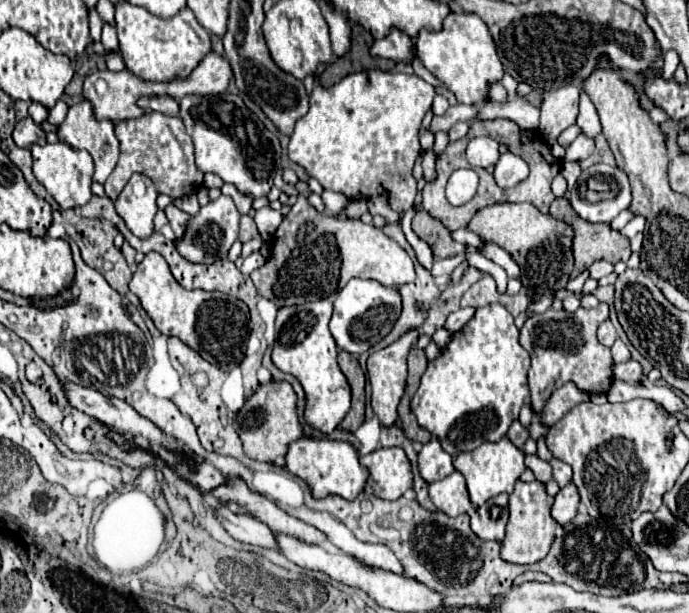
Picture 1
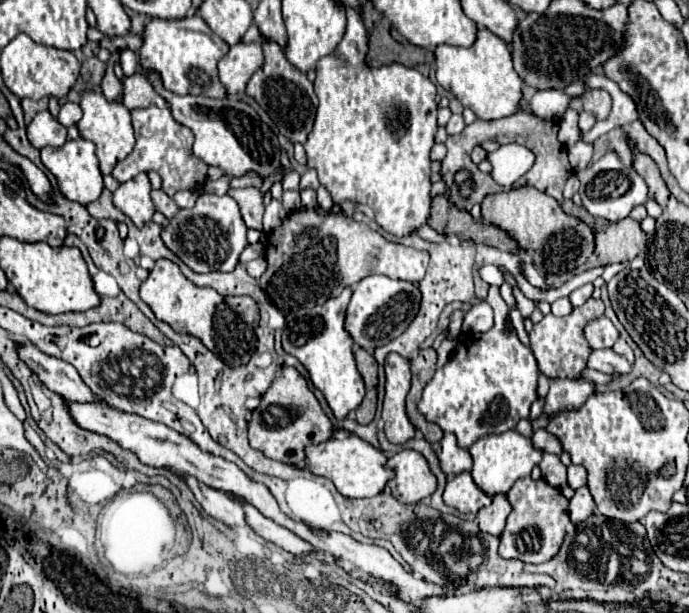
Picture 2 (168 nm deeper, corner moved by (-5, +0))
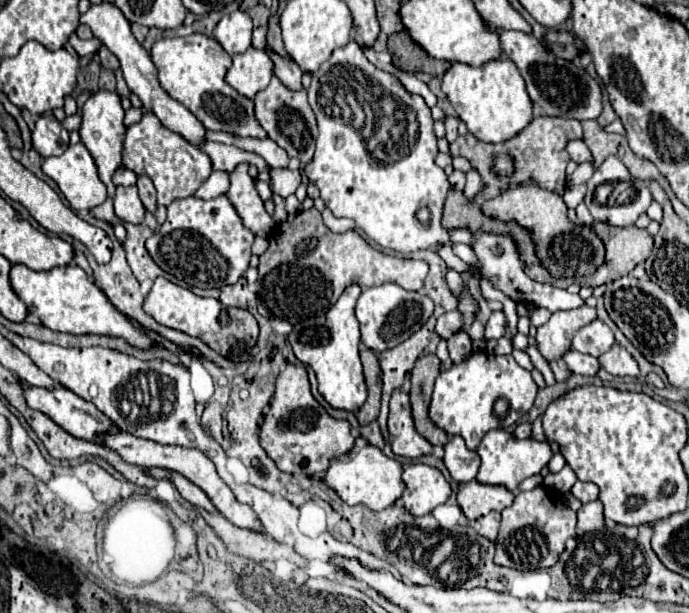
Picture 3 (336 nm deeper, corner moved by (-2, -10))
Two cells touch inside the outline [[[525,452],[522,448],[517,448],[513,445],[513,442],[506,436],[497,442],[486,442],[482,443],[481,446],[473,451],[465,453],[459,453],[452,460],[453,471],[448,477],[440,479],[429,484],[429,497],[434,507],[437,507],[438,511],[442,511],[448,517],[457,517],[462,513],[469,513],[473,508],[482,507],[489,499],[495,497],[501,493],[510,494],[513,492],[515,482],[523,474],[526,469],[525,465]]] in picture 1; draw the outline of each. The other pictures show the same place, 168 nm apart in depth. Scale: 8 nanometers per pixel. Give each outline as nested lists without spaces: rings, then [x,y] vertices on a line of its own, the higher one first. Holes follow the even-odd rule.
[[[506,436],[497,442],[482,443],[473,451],[459,453],[452,460],[453,468],[463,475],[473,508],[482,507],[489,499],[501,493],[513,492],[515,482],[526,469],[525,452]]]
[[[457,470],[448,477],[429,484],[429,497],[434,507],[448,517],[469,513],[472,503],[467,492],[466,481]]]

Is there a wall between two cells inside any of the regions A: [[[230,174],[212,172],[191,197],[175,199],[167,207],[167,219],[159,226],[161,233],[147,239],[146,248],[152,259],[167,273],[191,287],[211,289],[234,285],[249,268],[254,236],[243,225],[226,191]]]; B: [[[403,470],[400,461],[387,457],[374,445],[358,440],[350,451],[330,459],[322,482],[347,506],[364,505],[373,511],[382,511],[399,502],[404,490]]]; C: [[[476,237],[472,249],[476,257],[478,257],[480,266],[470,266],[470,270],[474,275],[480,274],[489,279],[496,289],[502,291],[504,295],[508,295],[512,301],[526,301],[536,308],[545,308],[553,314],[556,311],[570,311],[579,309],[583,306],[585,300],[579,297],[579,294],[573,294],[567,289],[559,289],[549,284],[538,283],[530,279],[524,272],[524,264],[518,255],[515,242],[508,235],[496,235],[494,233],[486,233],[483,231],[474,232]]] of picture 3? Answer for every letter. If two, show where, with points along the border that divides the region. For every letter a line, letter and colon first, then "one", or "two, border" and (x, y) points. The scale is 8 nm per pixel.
A: two, border (225, 194), (222, 193), (208, 199), (192, 196)
B: one
C: one

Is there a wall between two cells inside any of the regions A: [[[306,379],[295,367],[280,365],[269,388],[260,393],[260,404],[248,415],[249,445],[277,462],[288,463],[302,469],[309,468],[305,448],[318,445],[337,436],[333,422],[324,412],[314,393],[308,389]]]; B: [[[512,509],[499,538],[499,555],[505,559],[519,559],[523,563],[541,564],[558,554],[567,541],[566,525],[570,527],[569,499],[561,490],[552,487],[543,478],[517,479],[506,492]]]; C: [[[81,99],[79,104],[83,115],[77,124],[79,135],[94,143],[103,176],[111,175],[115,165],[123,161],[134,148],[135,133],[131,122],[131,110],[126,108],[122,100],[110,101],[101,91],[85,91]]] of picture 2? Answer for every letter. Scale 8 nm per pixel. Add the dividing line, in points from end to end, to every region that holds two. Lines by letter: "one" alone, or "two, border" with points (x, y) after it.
A: one
B: one
C: one

